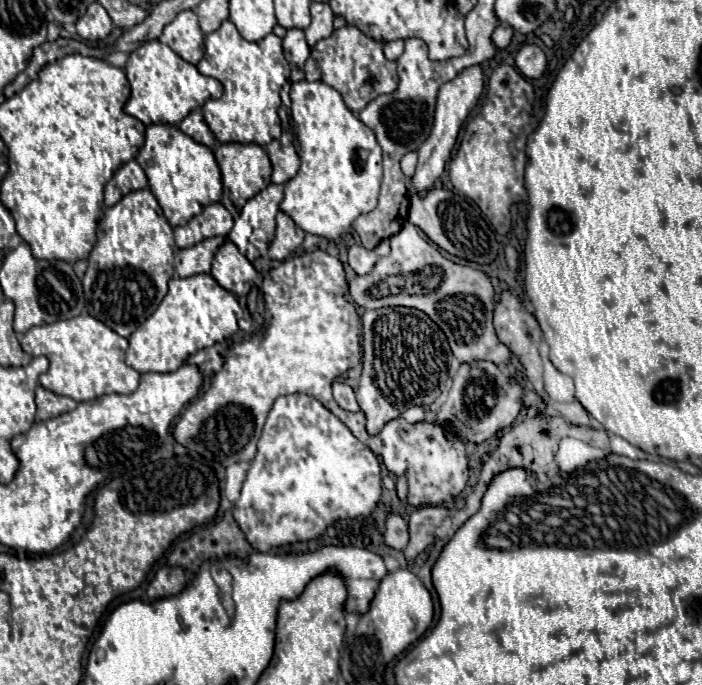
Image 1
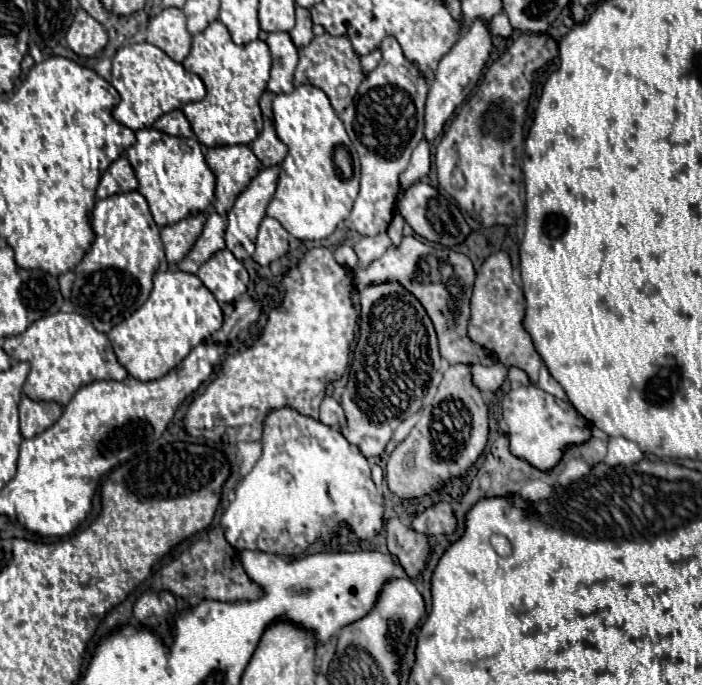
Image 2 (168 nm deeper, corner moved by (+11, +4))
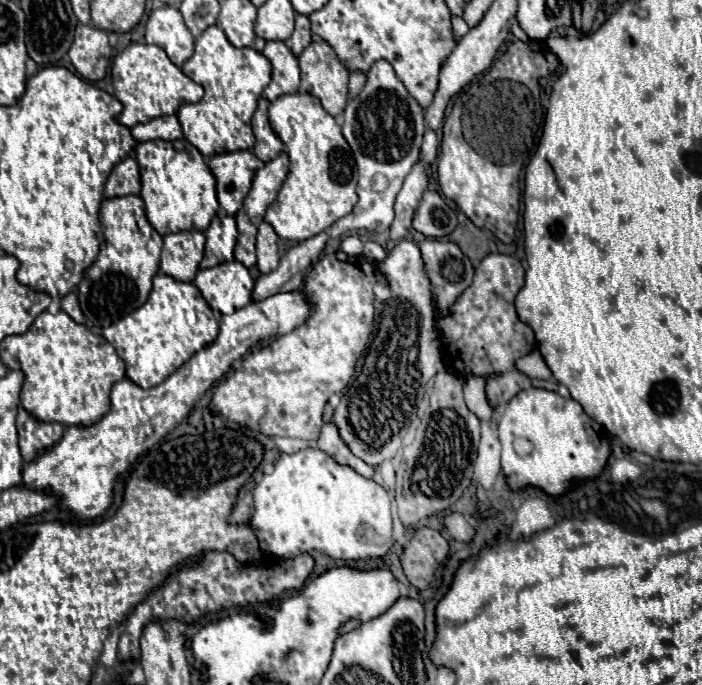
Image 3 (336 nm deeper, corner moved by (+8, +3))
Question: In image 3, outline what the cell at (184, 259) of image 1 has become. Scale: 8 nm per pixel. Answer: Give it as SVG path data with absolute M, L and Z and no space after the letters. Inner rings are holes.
M218 213L212 219L212 225L204 231L204 235L206 235L206 251L204 251L200 269L214 267L218 263L234 259L234 245L236 245L238 229L232 215Z

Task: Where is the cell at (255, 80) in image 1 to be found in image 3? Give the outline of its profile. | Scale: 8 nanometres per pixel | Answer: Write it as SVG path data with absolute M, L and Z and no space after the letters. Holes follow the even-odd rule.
M218 25L208 27L196 39L194 55L182 65L182 71L196 83L204 87L204 97L196 105L182 105L178 109L178 121L186 139L204 155L212 157L216 153L252 149L252 115L256 111L262 91L270 83L272 65L254 47L234 47Z

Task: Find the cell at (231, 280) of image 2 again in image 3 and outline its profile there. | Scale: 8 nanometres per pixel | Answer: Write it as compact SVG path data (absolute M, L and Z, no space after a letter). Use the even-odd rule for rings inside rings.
M238 261L220 263L210 269L200 269L194 285L202 291L208 305L222 315L234 313L252 301L254 281L248 269Z

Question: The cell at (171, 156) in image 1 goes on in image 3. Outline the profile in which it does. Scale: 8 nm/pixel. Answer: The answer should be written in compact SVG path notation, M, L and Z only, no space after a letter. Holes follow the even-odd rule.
M142 141L134 149L136 161L142 175L142 193L140 197L146 203L146 215L152 227L160 235L200 229L204 231L218 209L216 199L216 179L208 169L202 153L188 141Z

